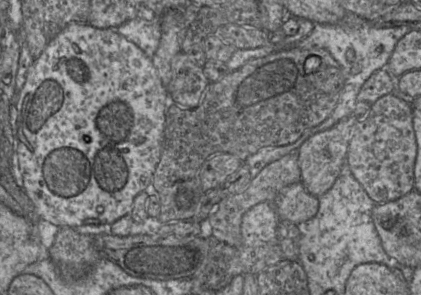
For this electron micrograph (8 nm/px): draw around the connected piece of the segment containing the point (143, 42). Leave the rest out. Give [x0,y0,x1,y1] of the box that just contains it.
[116,17,161,58]

